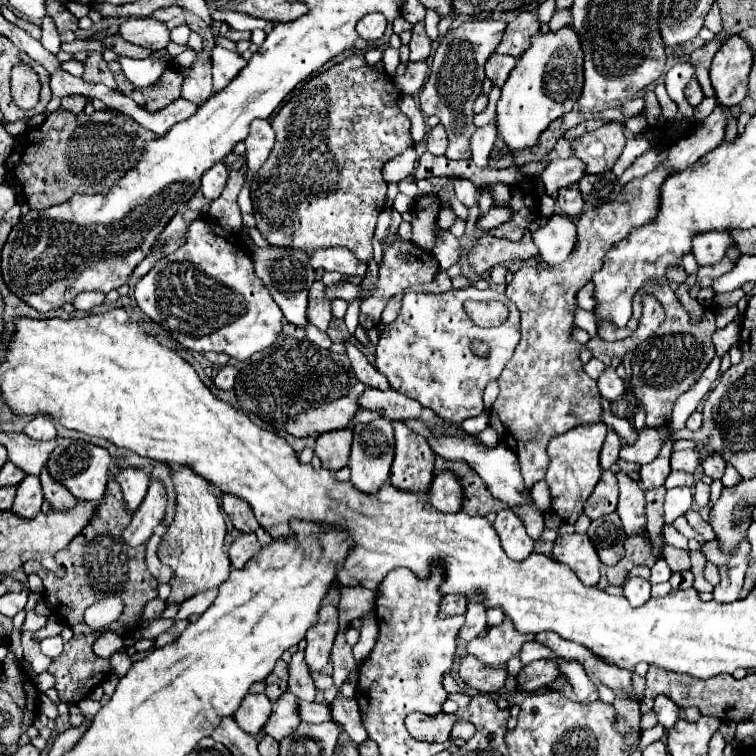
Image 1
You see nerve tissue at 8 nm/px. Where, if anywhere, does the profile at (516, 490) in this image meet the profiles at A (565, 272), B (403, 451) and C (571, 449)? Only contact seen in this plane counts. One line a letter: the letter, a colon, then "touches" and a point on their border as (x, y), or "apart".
A: touches (518, 461)
B: touches (420, 435)
C: apart

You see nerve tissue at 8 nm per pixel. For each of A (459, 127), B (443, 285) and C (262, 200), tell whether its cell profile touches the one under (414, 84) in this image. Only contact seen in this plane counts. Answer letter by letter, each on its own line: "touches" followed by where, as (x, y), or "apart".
A: touches (424, 82)
B: apart
C: touches (395, 86)

